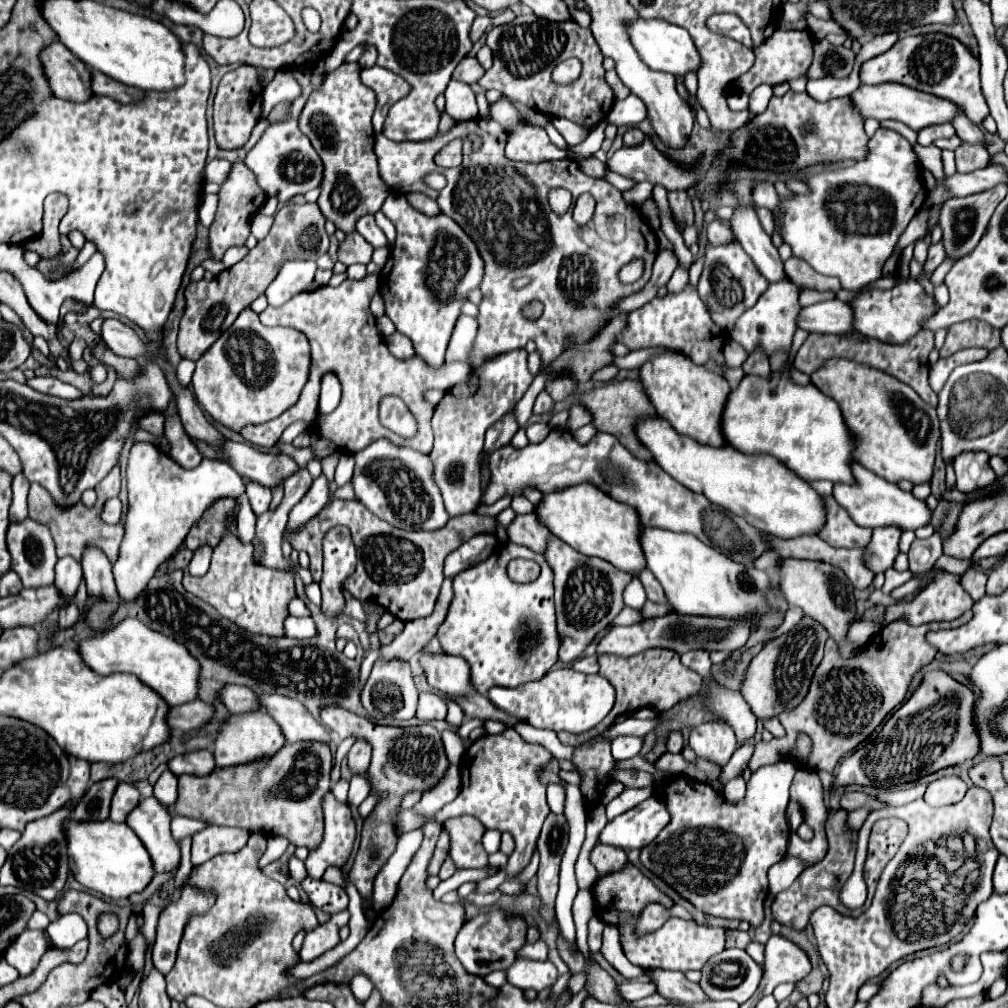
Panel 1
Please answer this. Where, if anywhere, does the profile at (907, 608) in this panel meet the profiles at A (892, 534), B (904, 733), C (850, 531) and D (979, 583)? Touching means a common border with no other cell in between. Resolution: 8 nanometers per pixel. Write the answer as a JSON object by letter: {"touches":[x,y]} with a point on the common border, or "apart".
{"A":"apart","B":"apart","C":"apart","D":{"touches":[966,589]}}

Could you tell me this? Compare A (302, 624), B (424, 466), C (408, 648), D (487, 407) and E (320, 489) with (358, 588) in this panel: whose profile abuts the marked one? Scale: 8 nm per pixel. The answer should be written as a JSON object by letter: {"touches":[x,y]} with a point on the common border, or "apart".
{"A":"apart","B":{"touches":[398,526]},"C":{"touches":[434,605]},"D":{"touches":[463,513]},"E":{"touches":[308,519]}}

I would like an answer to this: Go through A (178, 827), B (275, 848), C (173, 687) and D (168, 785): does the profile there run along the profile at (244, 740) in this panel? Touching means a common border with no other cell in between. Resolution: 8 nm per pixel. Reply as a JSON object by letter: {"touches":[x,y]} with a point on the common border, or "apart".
{"A":"apart","B":"apart","C":"apart","D":"apart"}

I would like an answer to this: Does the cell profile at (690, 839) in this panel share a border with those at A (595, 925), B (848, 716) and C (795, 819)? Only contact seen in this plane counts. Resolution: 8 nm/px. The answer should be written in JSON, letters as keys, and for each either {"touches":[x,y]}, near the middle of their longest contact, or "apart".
{"A":"apart","B":{"touches":[775,763]},"C":{"touches":[786,817]}}

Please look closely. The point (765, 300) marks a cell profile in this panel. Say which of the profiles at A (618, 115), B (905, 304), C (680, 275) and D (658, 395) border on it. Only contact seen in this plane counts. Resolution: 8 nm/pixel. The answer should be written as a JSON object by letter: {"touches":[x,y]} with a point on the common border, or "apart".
{"A":"apart","B":"apart","C":"apart","D":"apart"}

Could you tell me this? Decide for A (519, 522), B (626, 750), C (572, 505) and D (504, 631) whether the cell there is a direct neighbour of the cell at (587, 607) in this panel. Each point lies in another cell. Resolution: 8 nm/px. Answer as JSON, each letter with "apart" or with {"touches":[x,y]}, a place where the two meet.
{"A":{"touches":[546,544]},"B":"apart","C":{"touches":[592,556]},"D":{"touches":[553,604]}}

